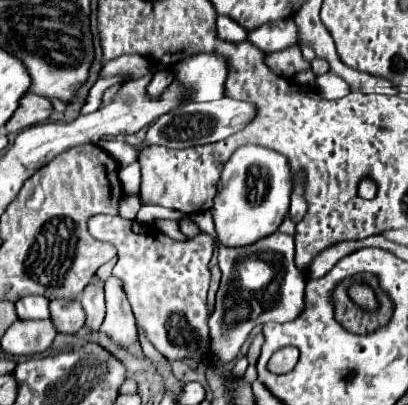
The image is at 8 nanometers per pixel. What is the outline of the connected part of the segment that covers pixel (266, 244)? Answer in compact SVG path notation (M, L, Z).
M142 205L138 221L152 223L156 219L192 219L204 233L208 233L218 247L218 267L222 271L220 289L216 293L216 309L208 321L212 335L212 353L220 363L230 363L236 359L240 347L244 345L248 333L266 321L294 321L304 311L304 279L294 265L294 237L274 231L246 247L226 247L218 241L214 231L214 221L209 210L194 213L170 211L158 205Z

